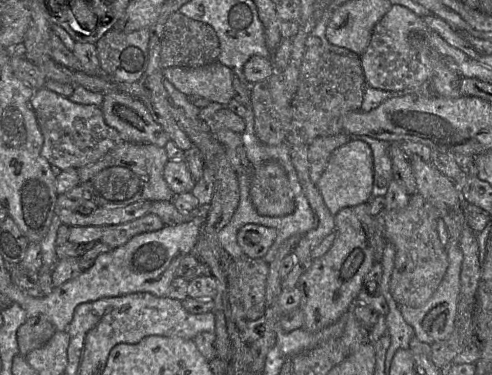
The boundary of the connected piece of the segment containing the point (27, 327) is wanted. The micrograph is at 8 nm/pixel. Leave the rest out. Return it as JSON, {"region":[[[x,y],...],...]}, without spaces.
{"region":[[[29,317],[17,332],[19,353],[25,357],[29,352],[41,348],[55,332],[55,327],[46,317]]]}

